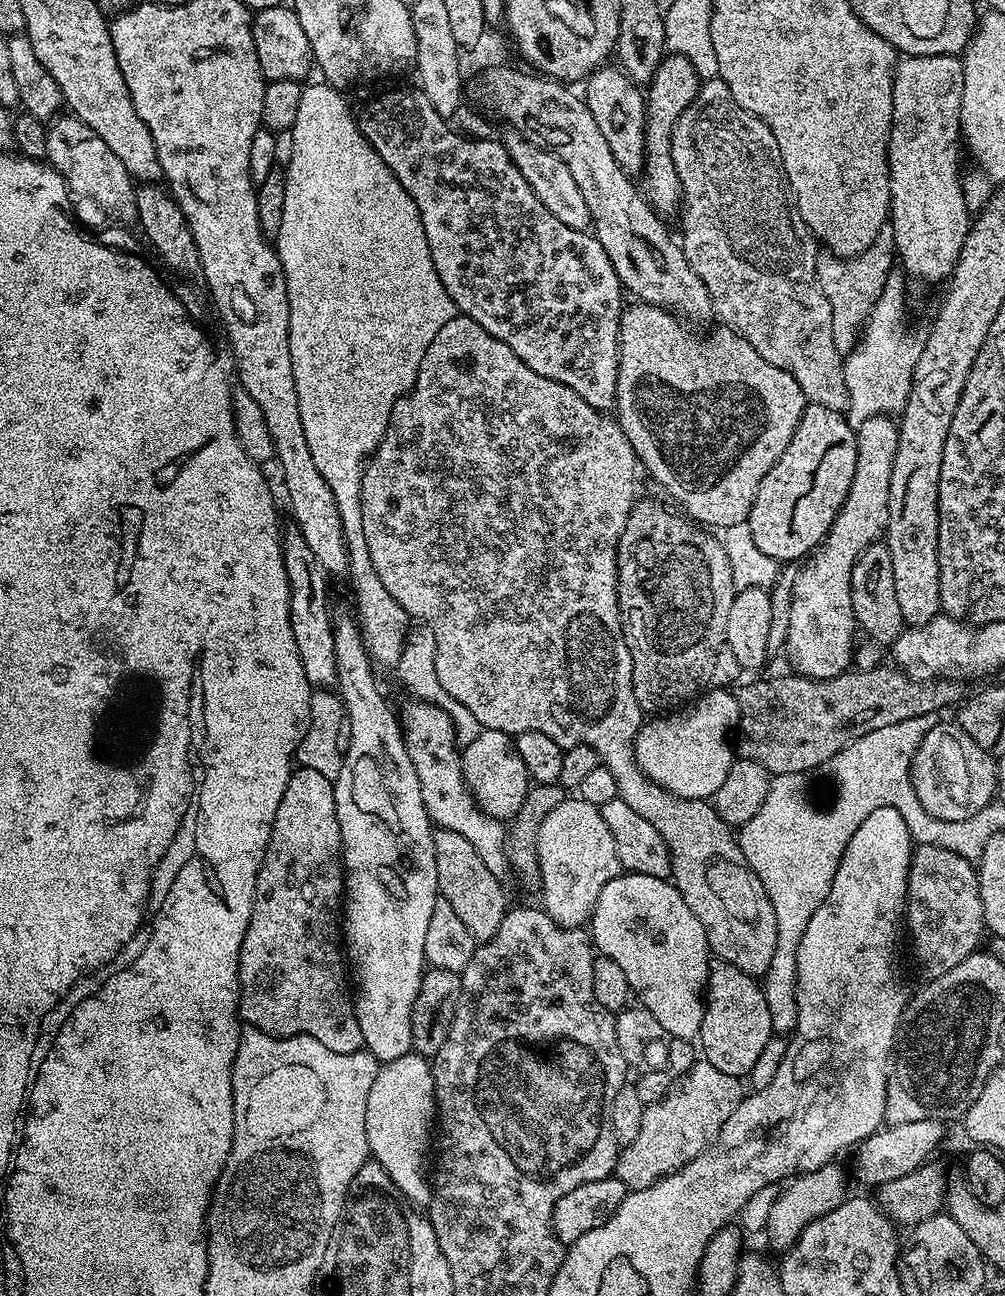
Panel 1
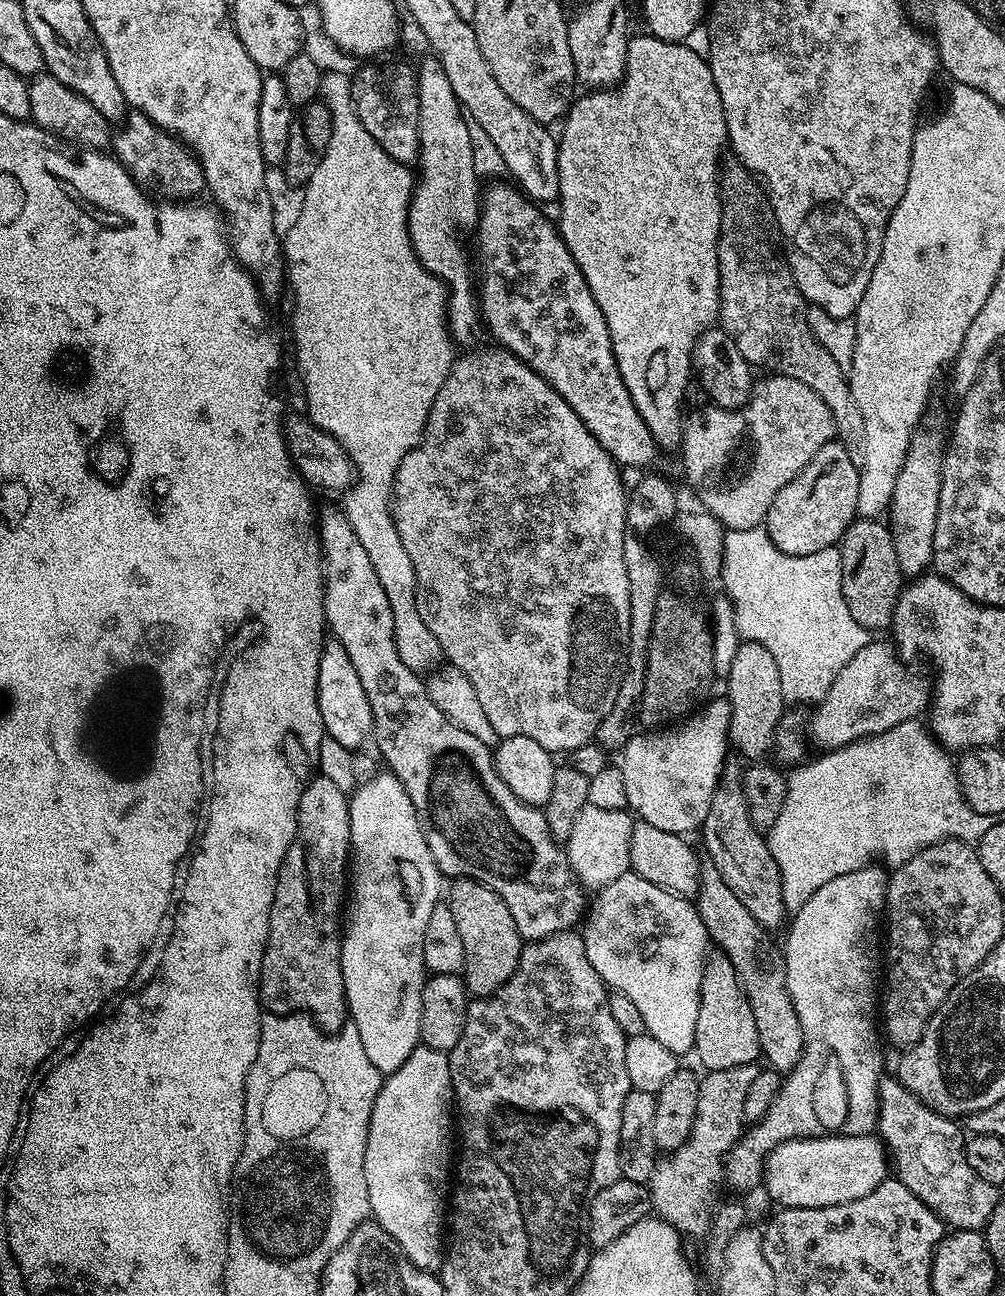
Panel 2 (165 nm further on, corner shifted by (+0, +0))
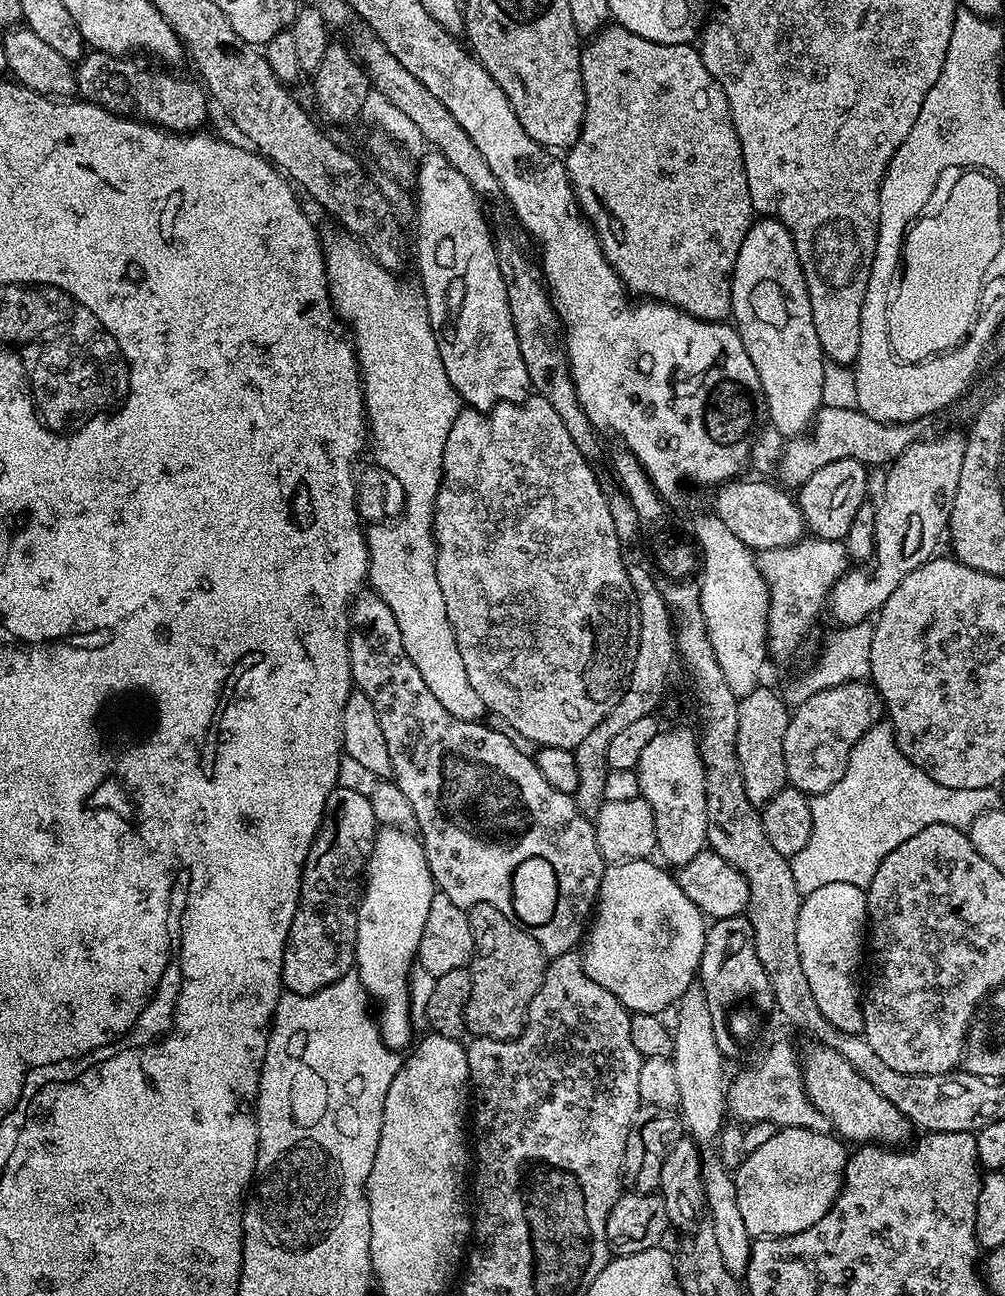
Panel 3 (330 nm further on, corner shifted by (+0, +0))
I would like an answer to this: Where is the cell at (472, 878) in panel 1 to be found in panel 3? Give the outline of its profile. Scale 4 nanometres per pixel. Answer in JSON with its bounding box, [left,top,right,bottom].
[466,904,549,1040]

